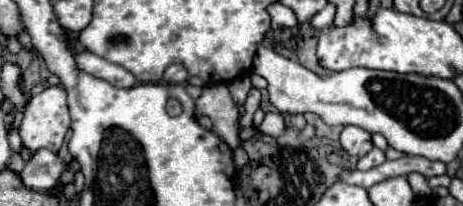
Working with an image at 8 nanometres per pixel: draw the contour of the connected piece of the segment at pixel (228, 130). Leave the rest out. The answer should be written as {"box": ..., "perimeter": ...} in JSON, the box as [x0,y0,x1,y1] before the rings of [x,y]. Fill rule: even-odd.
{"box":[195,85,239,149],"perimeter":[[[205,85],[203,95],[195,103],[195,113],[211,117],[213,133],[231,149],[239,145],[239,111],[227,85]]]}

